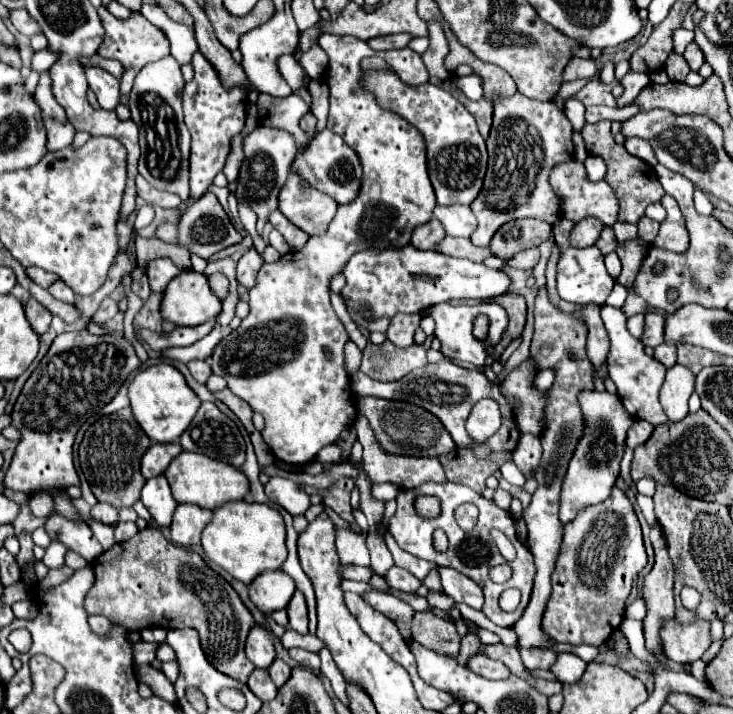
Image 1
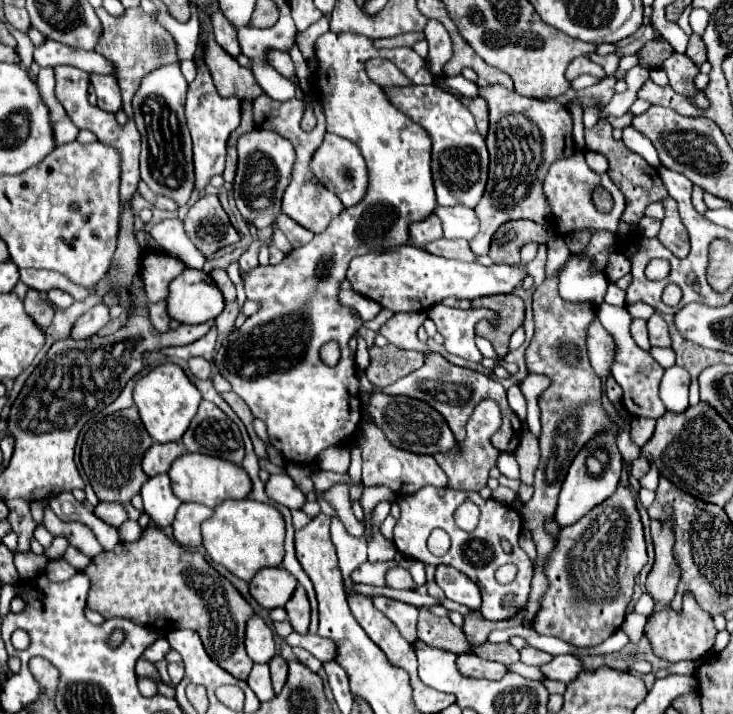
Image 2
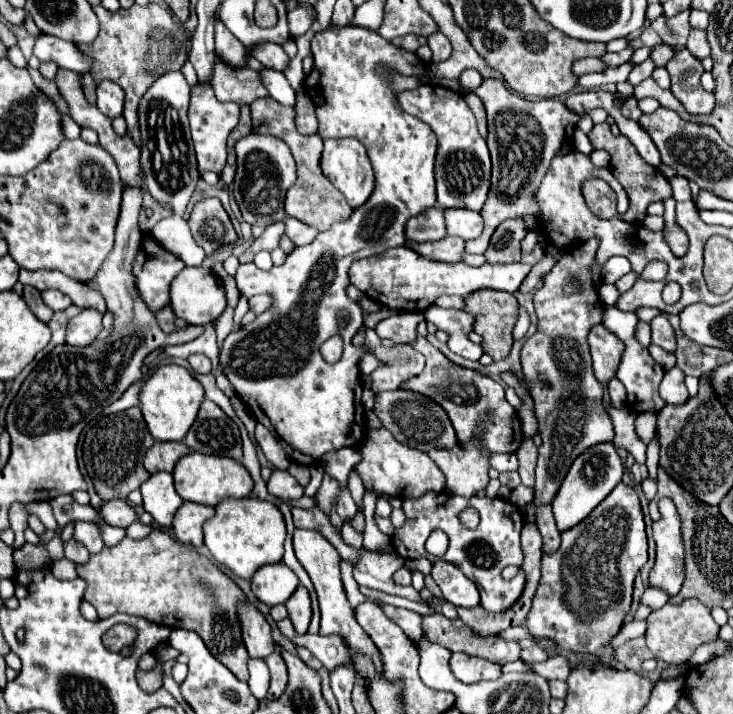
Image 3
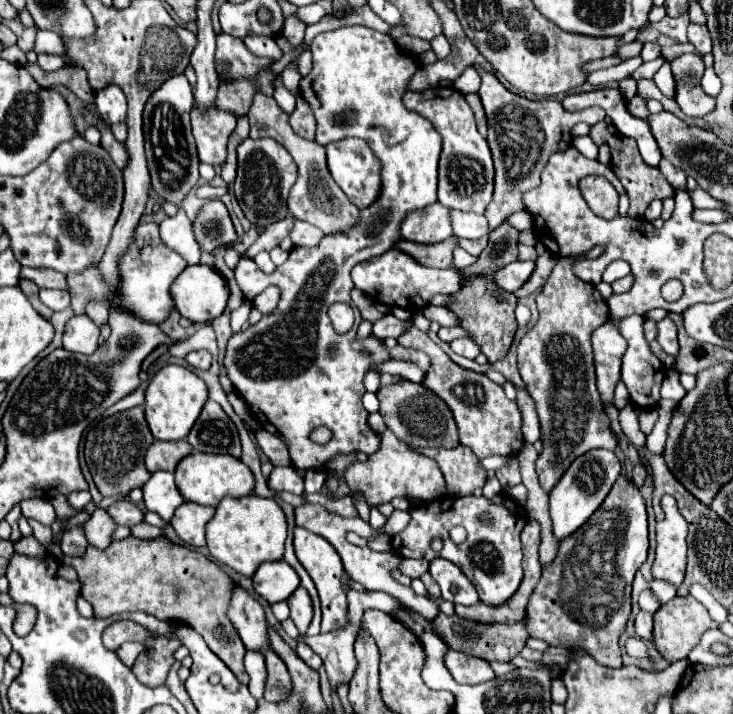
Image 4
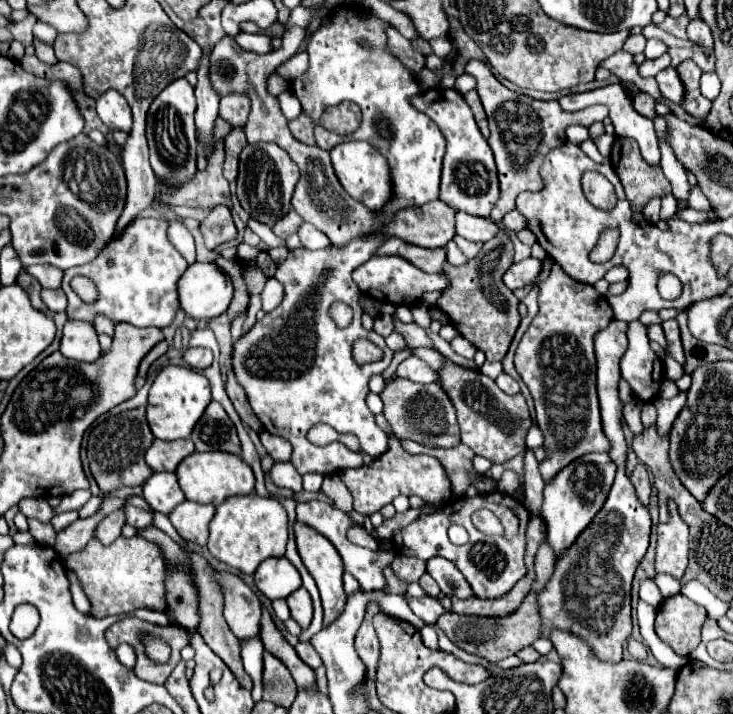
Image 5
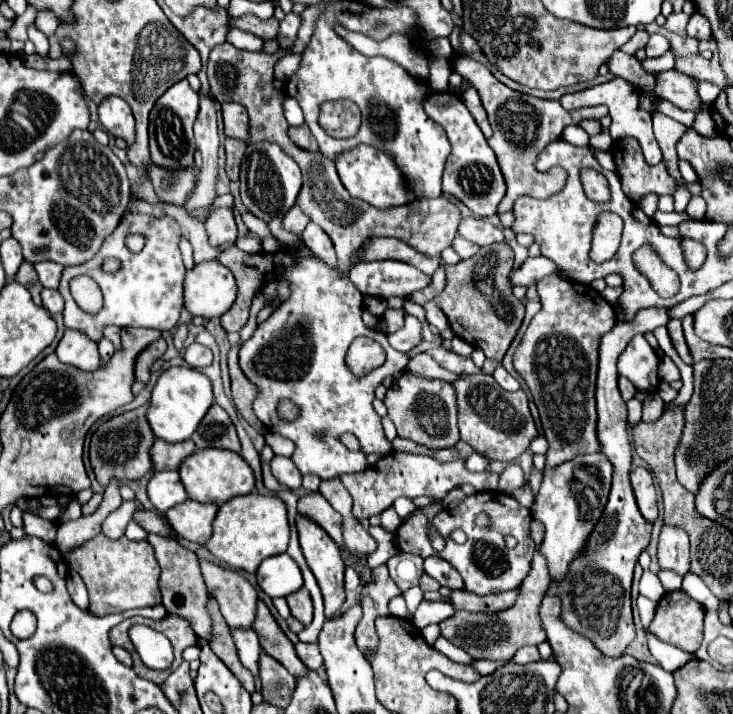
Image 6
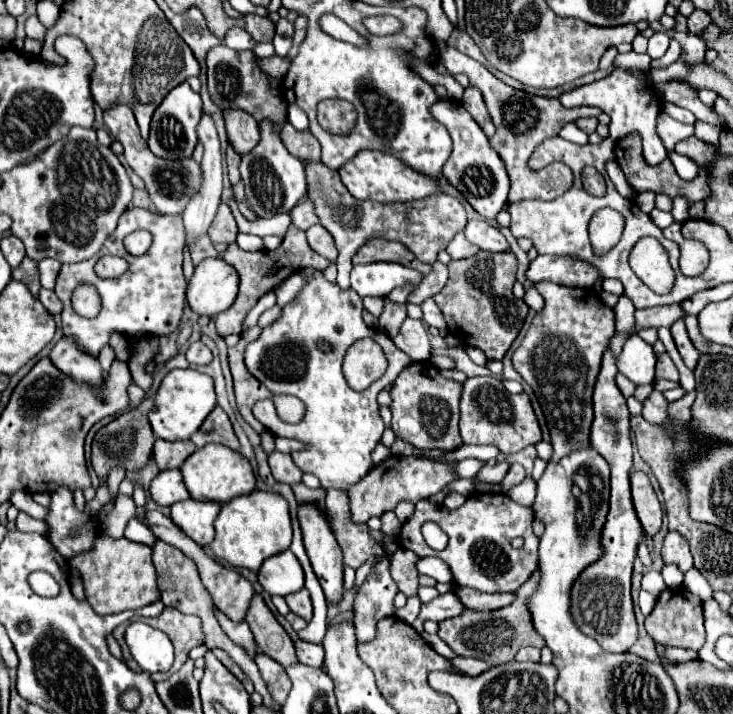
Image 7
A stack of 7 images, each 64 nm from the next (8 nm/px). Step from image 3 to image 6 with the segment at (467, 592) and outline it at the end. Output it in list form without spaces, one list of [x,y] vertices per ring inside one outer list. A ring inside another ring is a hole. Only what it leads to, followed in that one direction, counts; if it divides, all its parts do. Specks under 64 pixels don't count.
[[[426,558],[424,572],[430,574],[434,580],[438,580],[440,586],[446,586],[450,590],[464,590],[464,580],[460,578],[458,570],[442,558]]]

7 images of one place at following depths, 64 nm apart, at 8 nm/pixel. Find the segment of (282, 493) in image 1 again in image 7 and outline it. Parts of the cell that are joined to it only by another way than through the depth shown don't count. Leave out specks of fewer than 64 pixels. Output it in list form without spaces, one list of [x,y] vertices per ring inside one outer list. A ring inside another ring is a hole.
[[[272,452],[268,456],[268,464],[270,464],[270,470],[272,470],[272,476],[278,480],[278,482],[284,482],[284,484],[298,484],[302,480],[302,472],[300,468],[292,462],[290,454],[282,454],[282,452]]]

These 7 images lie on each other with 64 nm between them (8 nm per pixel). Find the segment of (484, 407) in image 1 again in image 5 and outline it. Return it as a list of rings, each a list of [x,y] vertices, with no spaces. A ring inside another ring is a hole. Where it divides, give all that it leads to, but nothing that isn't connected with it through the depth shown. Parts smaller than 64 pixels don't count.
[[[404,440],[402,446],[410,454],[428,454],[428,456],[434,456],[436,460],[440,460],[440,464],[444,466],[444,470],[450,478],[454,496],[464,496],[466,490],[474,484],[474,480],[482,478],[482,474],[478,474],[472,466],[474,452],[464,444],[458,444],[454,448],[430,448],[430,446],[420,446],[416,442]]]

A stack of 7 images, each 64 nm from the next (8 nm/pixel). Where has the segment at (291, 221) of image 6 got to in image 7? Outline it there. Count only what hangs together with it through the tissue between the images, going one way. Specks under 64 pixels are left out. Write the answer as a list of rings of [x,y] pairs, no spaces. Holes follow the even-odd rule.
[[[300,200],[292,210],[290,210],[290,216],[292,216],[292,224],[300,230],[308,230],[312,224],[316,224],[316,216],[312,212],[312,204],[310,200]]]

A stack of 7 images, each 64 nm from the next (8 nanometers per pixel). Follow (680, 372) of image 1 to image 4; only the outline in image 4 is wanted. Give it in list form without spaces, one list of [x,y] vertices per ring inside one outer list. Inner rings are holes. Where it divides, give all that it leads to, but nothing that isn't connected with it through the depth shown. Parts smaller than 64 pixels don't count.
[[[668,370],[666,372],[666,378],[662,382],[660,394],[662,394],[662,398],[674,400],[674,402],[680,402],[686,396],[684,386],[680,384],[680,372],[676,372],[676,370]]]

